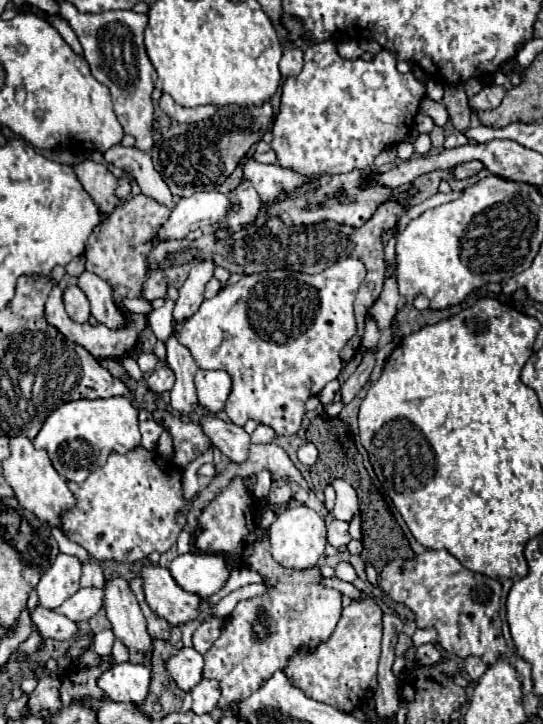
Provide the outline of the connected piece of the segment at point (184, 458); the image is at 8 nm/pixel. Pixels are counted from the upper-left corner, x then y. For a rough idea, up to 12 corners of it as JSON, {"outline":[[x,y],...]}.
{"outline":[[164,409],[150,411],[172,435],[174,463],[186,467],[210,439],[196,423],[182,423]]}

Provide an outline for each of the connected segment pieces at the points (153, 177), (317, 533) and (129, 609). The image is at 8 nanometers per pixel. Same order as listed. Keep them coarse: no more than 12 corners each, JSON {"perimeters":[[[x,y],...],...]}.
{"perimeters":[[[114,145],[106,163],[132,173],[144,195],[170,209],[168,185],[146,151]],[[306,505],[270,525],[282,567],[316,567],[326,549],[324,517]],[[104,581],[104,609],[112,631],[146,663],[152,639],[130,583]]]}

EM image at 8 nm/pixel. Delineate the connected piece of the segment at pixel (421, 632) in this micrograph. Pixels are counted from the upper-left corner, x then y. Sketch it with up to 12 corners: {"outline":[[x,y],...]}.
{"outline":[[416,629],[412,641],[416,647],[436,643],[434,629]]}

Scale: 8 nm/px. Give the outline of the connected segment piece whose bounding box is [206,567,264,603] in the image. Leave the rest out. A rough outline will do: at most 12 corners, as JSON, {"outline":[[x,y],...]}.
{"outline":[[245,567],[231,571],[228,582],[206,601],[217,603],[248,584],[263,583],[262,575]]}

